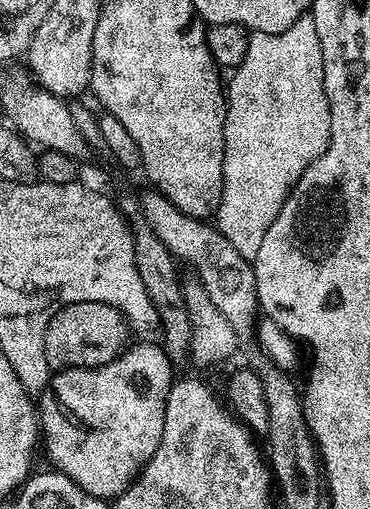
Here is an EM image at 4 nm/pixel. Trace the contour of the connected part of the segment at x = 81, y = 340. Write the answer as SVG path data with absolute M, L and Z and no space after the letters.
M76 302L61 308L48 322L44 338L43 356L51 369L98 368L115 360L123 351L128 321L115 308L100 302Z

